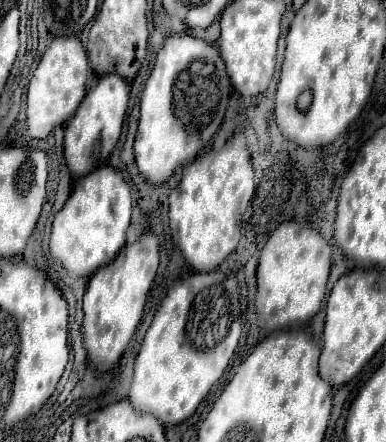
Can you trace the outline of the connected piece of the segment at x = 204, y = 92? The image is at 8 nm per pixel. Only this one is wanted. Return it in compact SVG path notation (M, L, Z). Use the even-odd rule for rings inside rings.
M172 35L166 39L164 47L160 49L156 57L156 65L144 85L142 101L140 101L140 121L138 121L138 133L134 141L134 157L138 171L154 185L166 183L174 171L198 155L198 151L204 149L216 135L226 103L230 97L230 79L224 69L224 61L218 53L218 49L202 39L196 39L192 35Z

